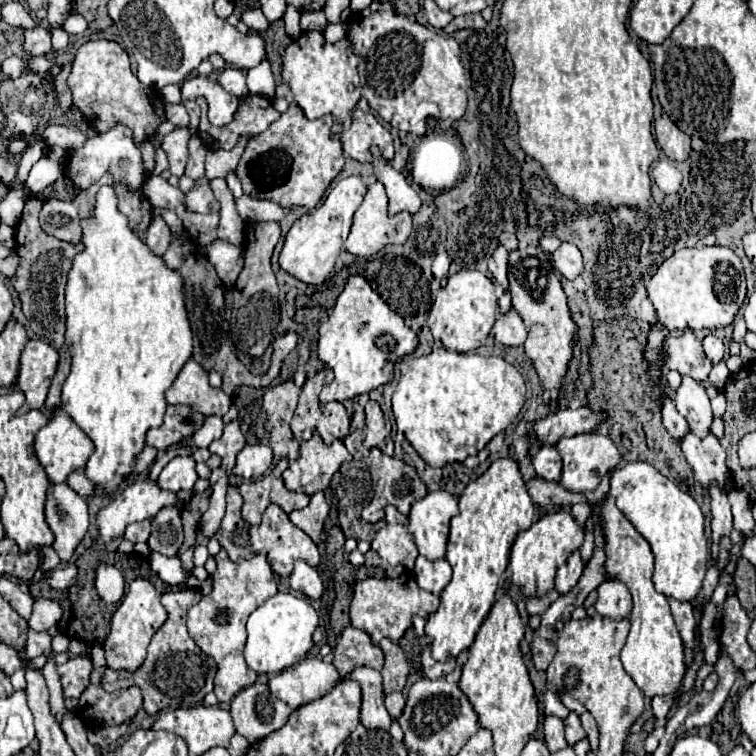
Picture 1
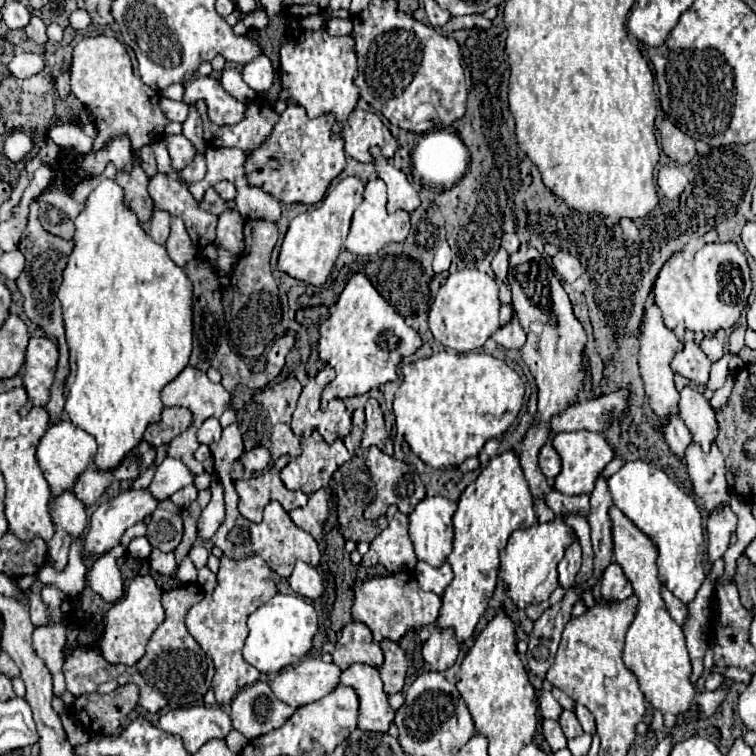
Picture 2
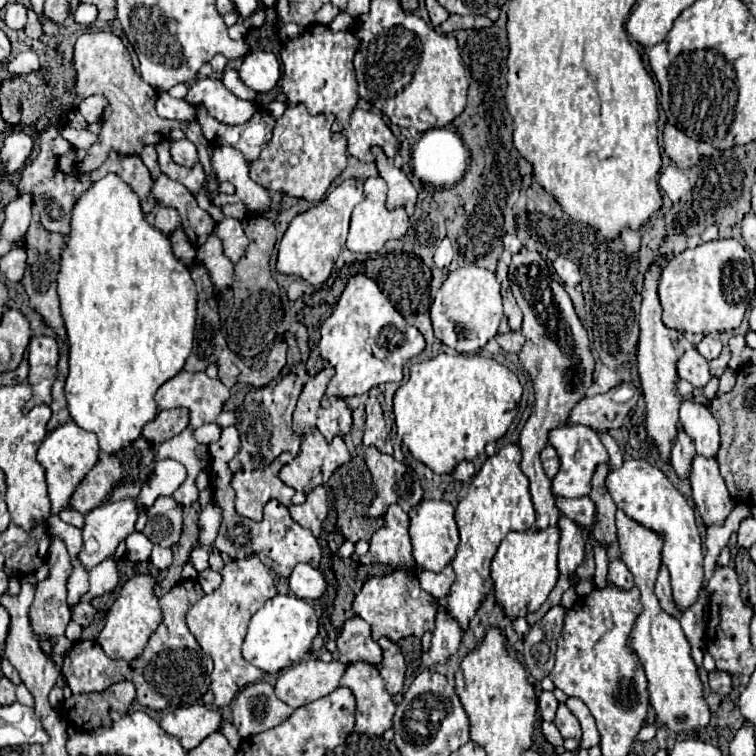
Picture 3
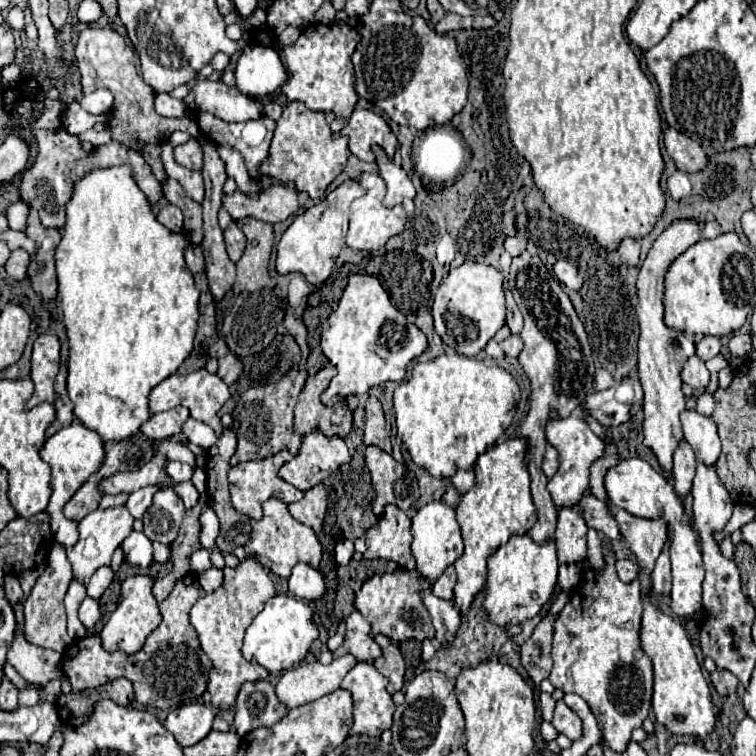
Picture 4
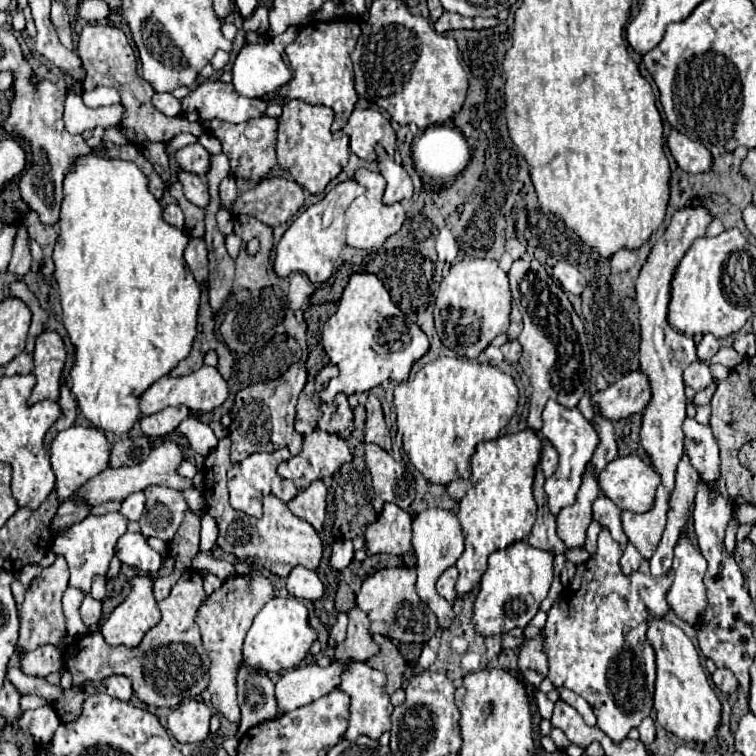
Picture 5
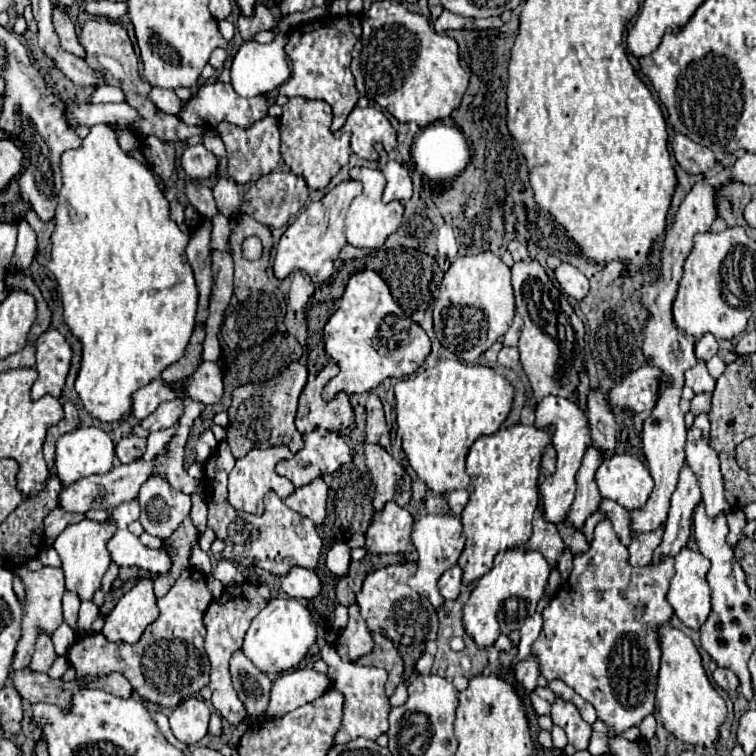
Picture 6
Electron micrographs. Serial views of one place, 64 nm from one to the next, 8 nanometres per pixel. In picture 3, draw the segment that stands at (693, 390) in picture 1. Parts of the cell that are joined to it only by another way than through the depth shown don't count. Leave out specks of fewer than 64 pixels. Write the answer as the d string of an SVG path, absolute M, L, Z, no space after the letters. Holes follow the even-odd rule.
M690 398L682 400L680 406L680 424L684 426L686 434L696 444L696 452L702 456L716 456L720 446L718 436L718 422L712 416L710 408L706 404L694 402Z

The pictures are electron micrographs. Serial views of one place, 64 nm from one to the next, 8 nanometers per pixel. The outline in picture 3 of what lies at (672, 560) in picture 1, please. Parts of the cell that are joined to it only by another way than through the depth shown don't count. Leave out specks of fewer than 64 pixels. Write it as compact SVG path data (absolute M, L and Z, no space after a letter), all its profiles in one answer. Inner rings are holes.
M626 460L622 468L614 470L606 478L606 488L614 500L614 504L624 510L626 516L636 520L648 530L656 530L664 534L662 546L662 566L670 572L672 594L680 610L686 610L696 602L698 592L702 588L702 538L696 524L694 506L672 486L662 470L648 464L646 460Z

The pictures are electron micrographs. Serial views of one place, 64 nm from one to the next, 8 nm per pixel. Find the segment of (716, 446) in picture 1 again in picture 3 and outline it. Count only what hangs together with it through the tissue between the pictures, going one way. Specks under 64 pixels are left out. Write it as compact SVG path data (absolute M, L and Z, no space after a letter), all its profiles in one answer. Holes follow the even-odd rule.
M694 454L692 470L690 470L690 484L692 484L692 498L698 514L702 516L704 524L722 524L730 510L734 508L734 500L720 476L718 458L704 458Z

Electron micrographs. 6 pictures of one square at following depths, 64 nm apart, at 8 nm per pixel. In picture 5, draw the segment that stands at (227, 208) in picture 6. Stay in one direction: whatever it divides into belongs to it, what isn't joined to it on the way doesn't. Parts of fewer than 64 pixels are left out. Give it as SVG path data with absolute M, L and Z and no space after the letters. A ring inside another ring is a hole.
M230 174L228 178L224 178L222 180L222 184L220 184L220 200L222 202L226 202L226 204L230 204L230 202L234 202L236 200L236 178Z

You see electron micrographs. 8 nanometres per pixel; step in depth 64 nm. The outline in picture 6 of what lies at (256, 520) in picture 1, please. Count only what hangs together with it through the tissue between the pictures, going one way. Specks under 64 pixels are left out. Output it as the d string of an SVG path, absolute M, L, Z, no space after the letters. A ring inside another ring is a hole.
M272 446L266 450L250 450L244 458L236 460L236 466L228 478L228 500L236 510L252 512L260 516L264 512L262 498L270 490L270 480L276 474L276 464L290 458L288 446Z

